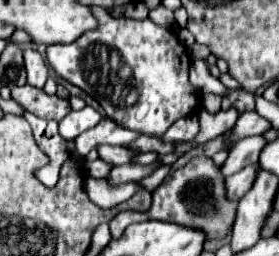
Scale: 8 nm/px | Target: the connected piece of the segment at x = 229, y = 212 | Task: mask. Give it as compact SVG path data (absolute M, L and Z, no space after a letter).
M195 156L185 166L177 168L169 176L169 180L165 180L159 188L155 188L149 212L119 212L109 222L109 226L111 226L111 236L119 238L125 232L125 228L133 222L161 220L189 228L201 228L201 232L205 232L205 240L219 240L225 238L227 232L233 228L235 214L237 214L237 202L227 198L225 176L221 176L219 166L207 156Z

